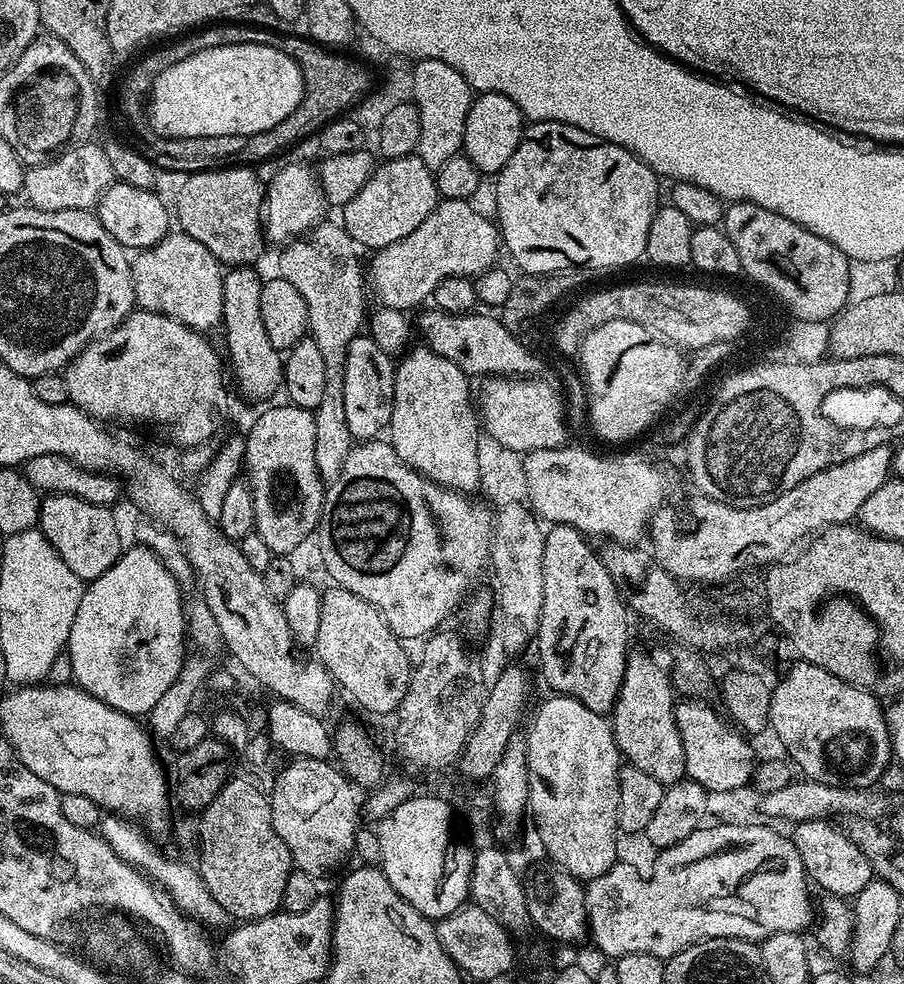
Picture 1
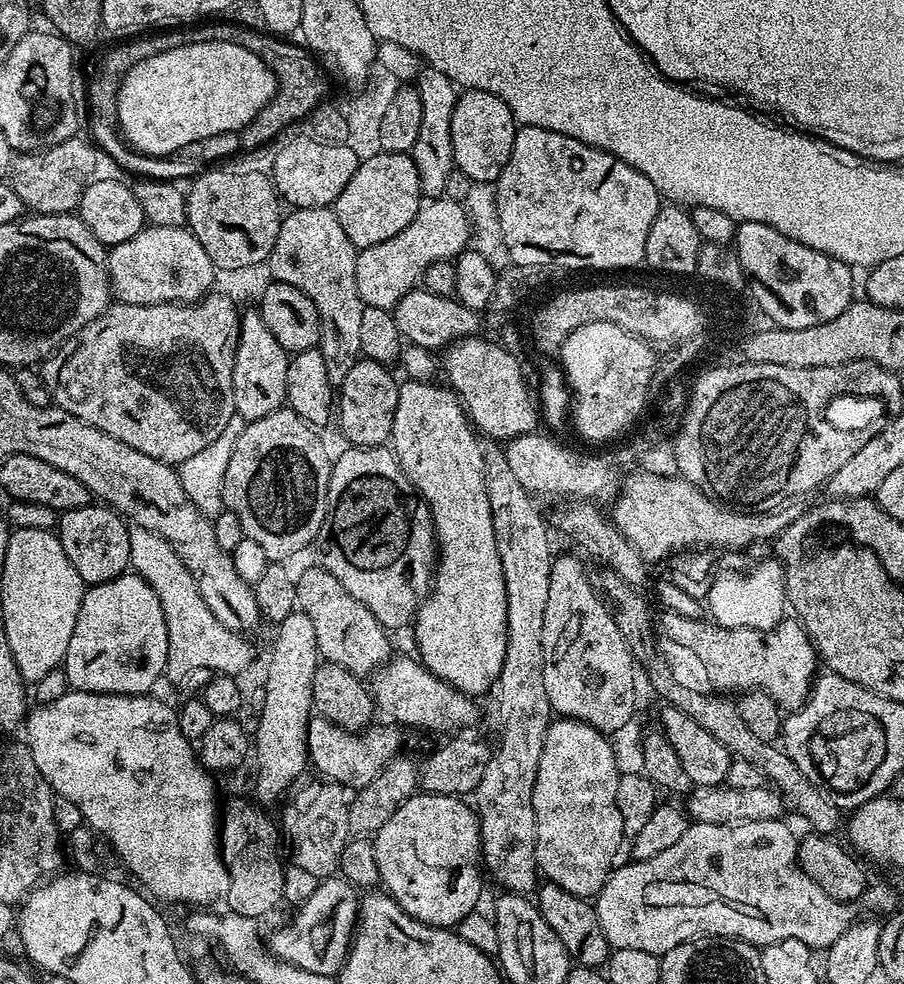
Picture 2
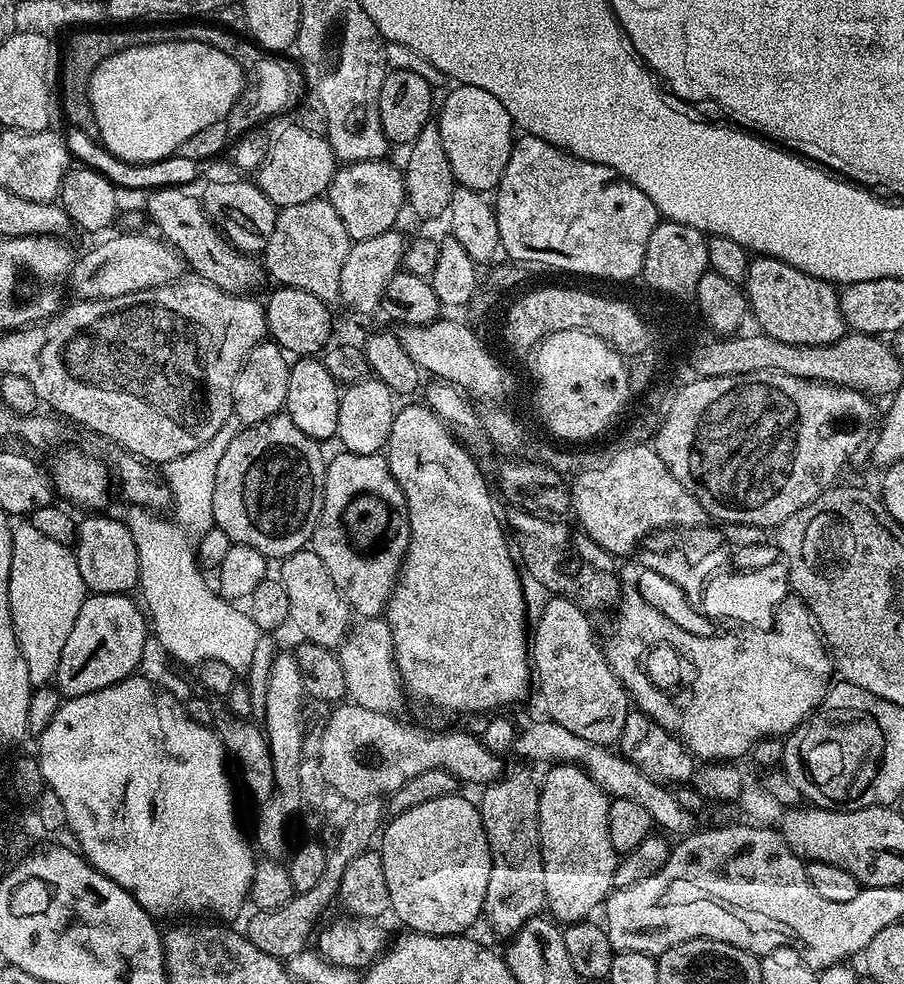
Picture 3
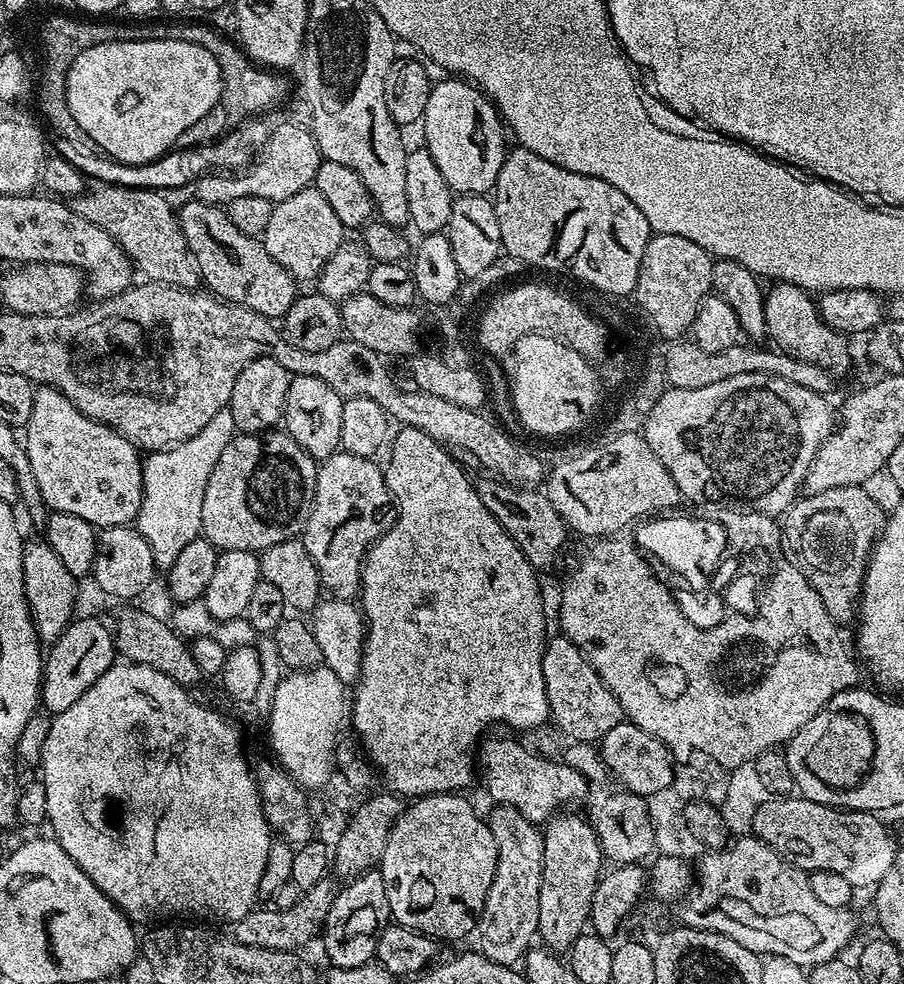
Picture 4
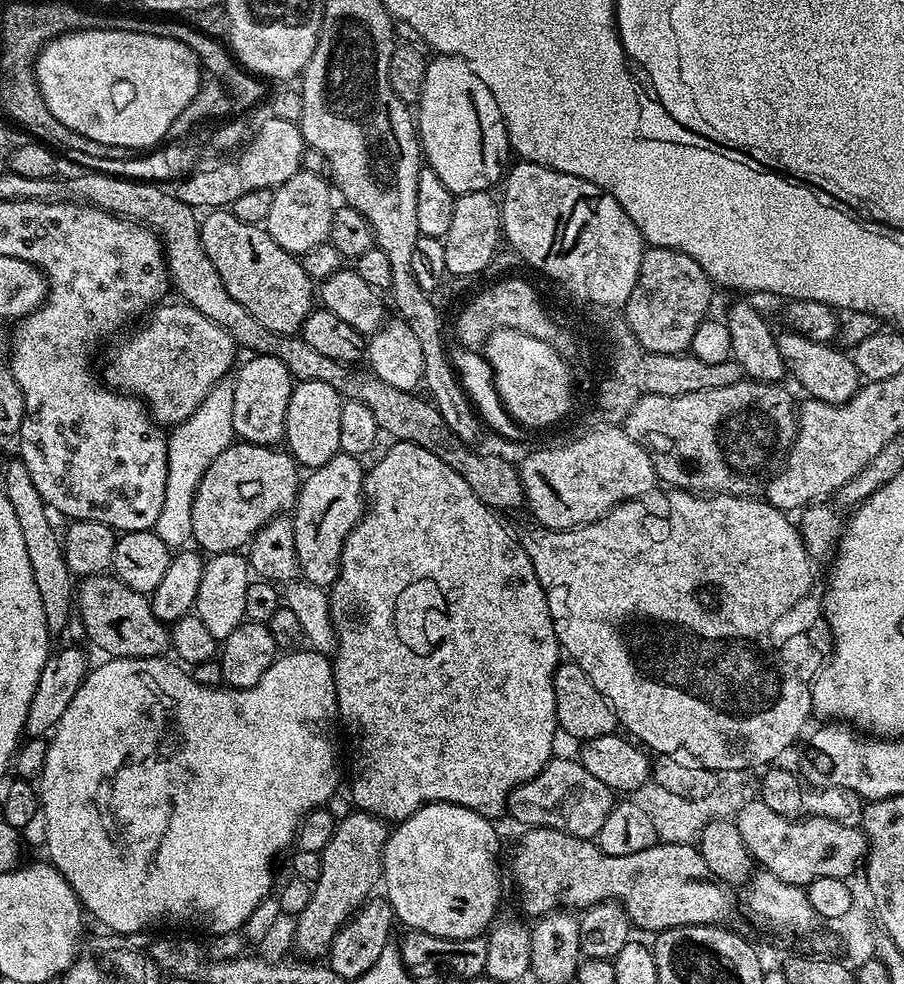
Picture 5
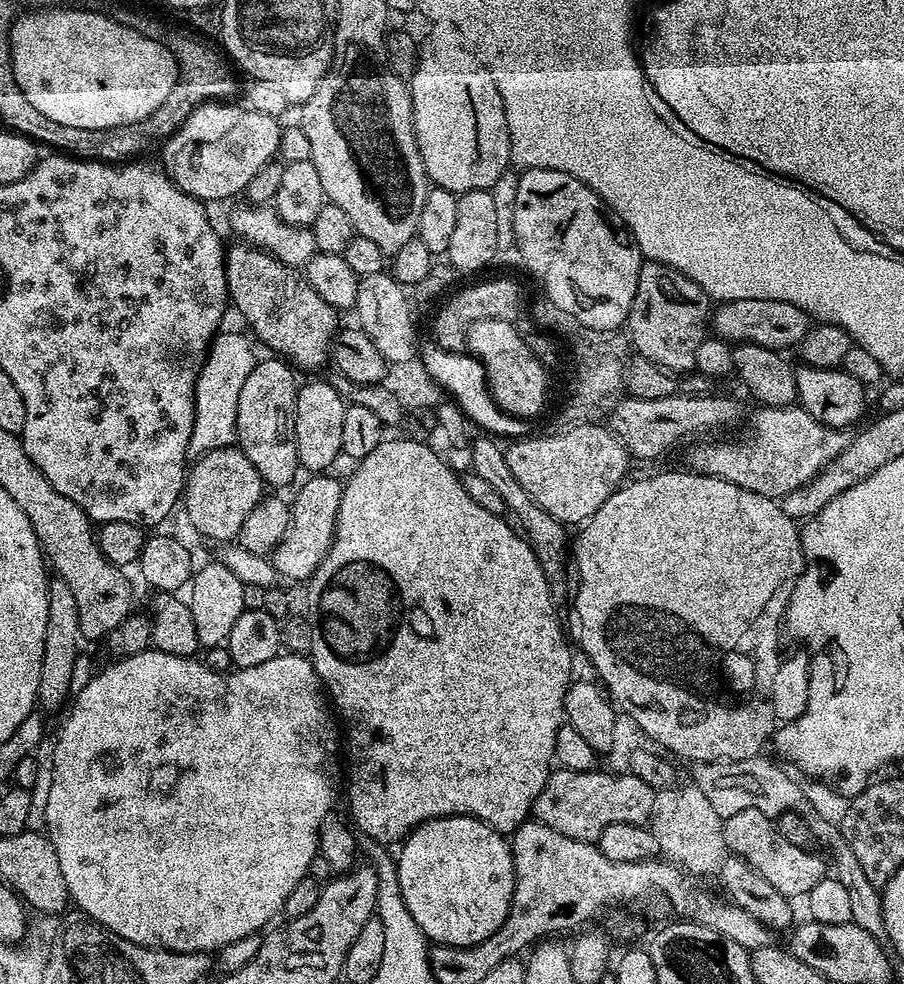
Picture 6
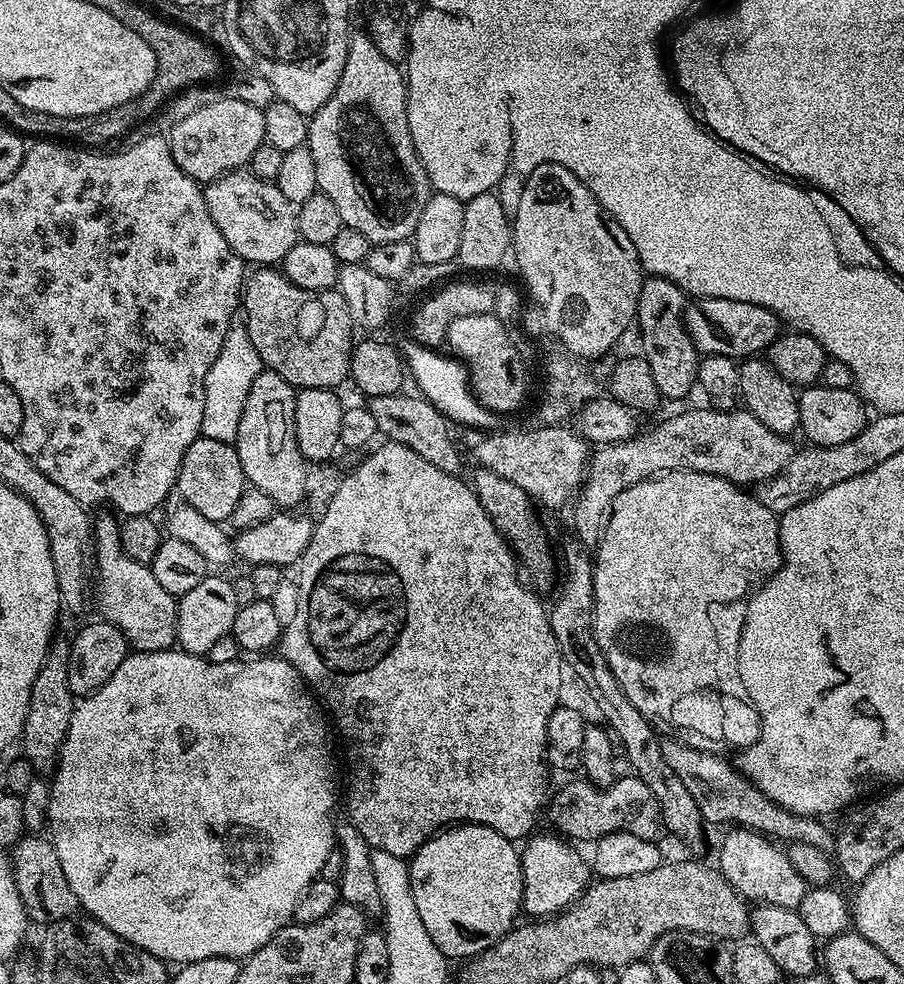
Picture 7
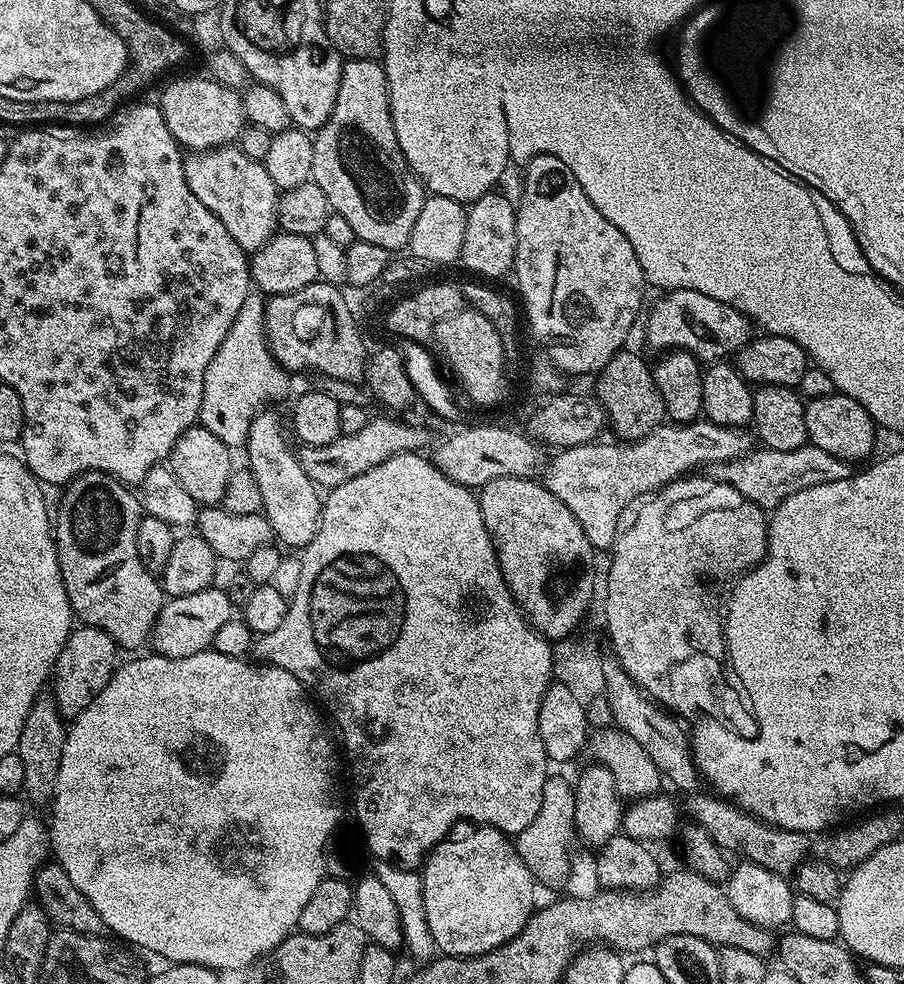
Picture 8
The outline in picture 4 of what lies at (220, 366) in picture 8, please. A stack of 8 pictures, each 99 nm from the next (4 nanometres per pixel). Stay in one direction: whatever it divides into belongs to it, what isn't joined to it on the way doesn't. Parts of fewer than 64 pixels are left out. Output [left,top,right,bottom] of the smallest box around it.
[134,410,237,569]

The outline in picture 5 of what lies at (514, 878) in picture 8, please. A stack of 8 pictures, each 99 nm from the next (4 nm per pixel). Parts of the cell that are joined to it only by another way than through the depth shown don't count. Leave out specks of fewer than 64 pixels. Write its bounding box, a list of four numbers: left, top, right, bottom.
[382,804,500,940]

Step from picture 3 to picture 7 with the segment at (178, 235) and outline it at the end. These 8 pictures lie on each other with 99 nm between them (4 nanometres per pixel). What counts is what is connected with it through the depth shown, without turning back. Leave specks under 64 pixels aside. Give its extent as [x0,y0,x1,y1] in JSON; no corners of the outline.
[242,266,354,390]

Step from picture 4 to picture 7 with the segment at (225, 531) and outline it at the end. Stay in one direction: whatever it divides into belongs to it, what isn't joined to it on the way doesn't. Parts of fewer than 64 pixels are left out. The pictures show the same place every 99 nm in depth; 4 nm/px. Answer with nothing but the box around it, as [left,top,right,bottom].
[176,434,245,522]

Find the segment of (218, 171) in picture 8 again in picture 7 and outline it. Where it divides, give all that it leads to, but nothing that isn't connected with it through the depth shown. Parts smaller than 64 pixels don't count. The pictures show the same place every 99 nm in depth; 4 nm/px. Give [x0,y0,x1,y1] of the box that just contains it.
[204,170,301,265]

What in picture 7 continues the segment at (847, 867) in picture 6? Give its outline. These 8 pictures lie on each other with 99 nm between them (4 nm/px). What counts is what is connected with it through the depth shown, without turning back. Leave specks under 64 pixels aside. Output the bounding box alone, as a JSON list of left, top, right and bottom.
[660,738,834,852]

